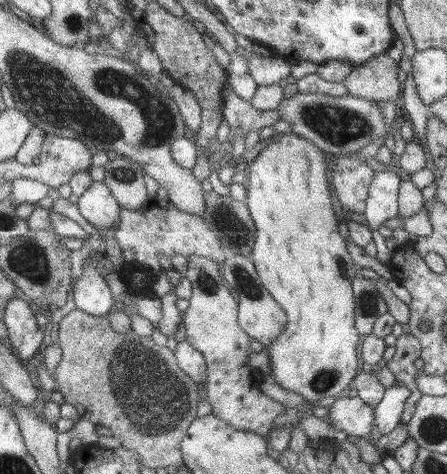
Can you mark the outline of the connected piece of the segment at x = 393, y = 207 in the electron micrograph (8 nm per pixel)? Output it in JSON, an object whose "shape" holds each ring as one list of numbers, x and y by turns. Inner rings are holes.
{"shape":[[393,169,375,172,369,186,367,201,365,202,365,218,369,222,367,227,372,232,372,241,377,248,377,259,388,265,393,252,387,248,386,239,380,234,379,226,387,220,398,216,398,192,400,177]]}

